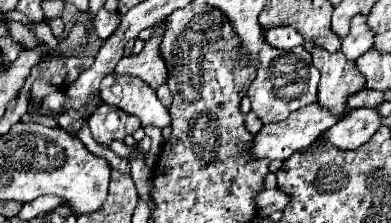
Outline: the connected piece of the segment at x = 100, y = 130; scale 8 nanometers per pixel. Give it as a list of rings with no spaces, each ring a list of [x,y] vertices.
[[[100,104],[88,124],[94,140],[102,146],[108,146],[112,140],[124,140],[124,136],[134,134],[140,128],[136,116],[130,116],[110,104]]]

